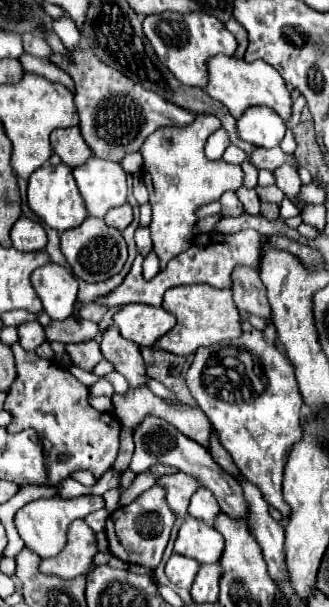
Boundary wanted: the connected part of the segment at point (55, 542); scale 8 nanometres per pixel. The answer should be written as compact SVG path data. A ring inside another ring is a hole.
M58 495L50 497L50 499L36 499L36 501L26 503L16 513L16 529L18 529L18 533L24 539L28 549L38 553L42 559L44 557L52 557L52 555L56 555L64 547L68 525L74 519L86 517L88 513L98 511L102 507L104 507L104 499L102 497L94 497L94 495L80 495L76 499L60 499Z

